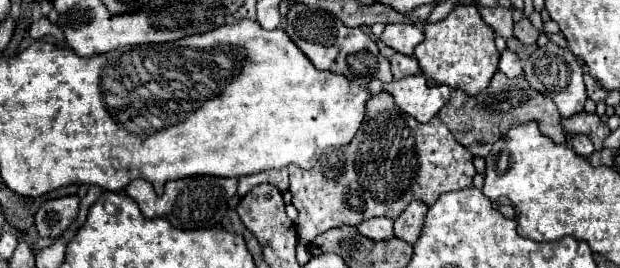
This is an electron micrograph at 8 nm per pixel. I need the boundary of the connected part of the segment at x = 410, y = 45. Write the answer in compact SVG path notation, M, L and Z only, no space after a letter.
M388 24L380 40L396 52L412 56L414 48L424 40L424 32L414 24Z

